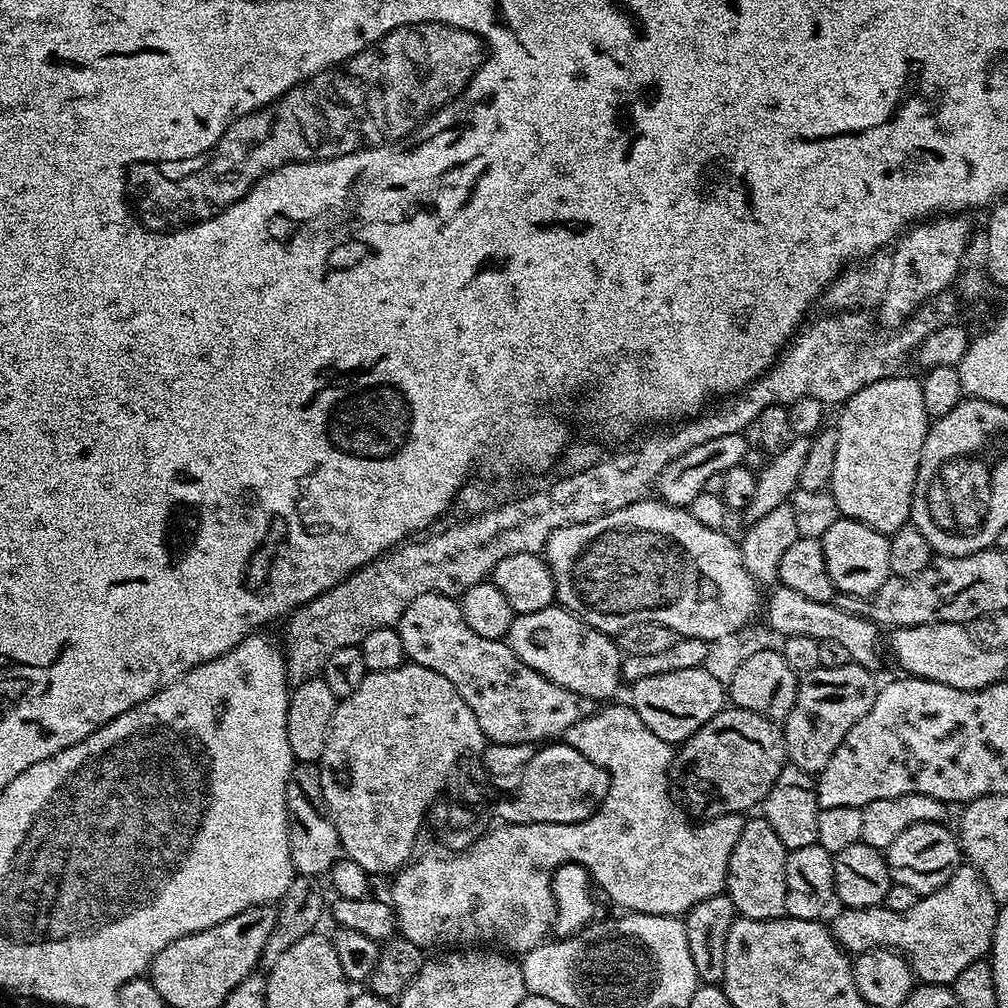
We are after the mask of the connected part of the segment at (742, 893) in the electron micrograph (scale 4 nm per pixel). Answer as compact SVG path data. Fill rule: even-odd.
M745 819L742 834L738 834L738 842L732 847L726 881L726 895L740 916L751 920L777 920L785 915L788 854L789 849L778 842L778 834L774 834L768 820Z

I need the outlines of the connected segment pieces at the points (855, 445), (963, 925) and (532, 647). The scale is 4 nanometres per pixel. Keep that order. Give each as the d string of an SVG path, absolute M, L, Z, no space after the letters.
M897 374L887 376L858 390L844 401L840 412L840 424L835 425L838 434L838 454L834 454L834 474L830 491L841 517L857 520L874 530L891 534L909 523L912 514L912 495L920 465L922 446L930 427L926 406L922 406L922 386L917 377Z
M961 866L943 886L929 896L919 897L916 904L908 910L895 912L885 906L844 908L833 918L830 931L837 944L849 954L868 952L872 948L890 948L908 961L917 981L951 986L958 974L966 970L966 966L985 959L991 953L997 911L998 902L990 894L980 871L971 866Z
M563 606L534 610L534 614L513 615L506 637L514 654L526 666L538 670L550 682L582 694L594 702L608 702L622 685L622 653L609 633L600 632Z

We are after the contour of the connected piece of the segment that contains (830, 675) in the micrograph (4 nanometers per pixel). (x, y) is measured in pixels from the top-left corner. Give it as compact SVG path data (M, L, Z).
M850 663L833 668L816 667L799 677L796 701L782 724L786 756L791 763L813 774L823 770L850 726L874 706L878 683L872 676L875 675L869 669Z

